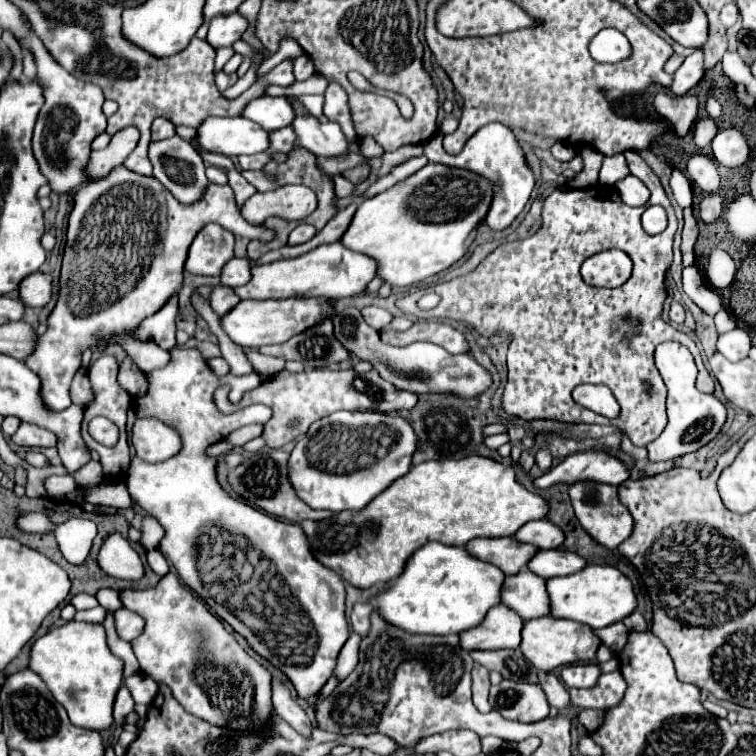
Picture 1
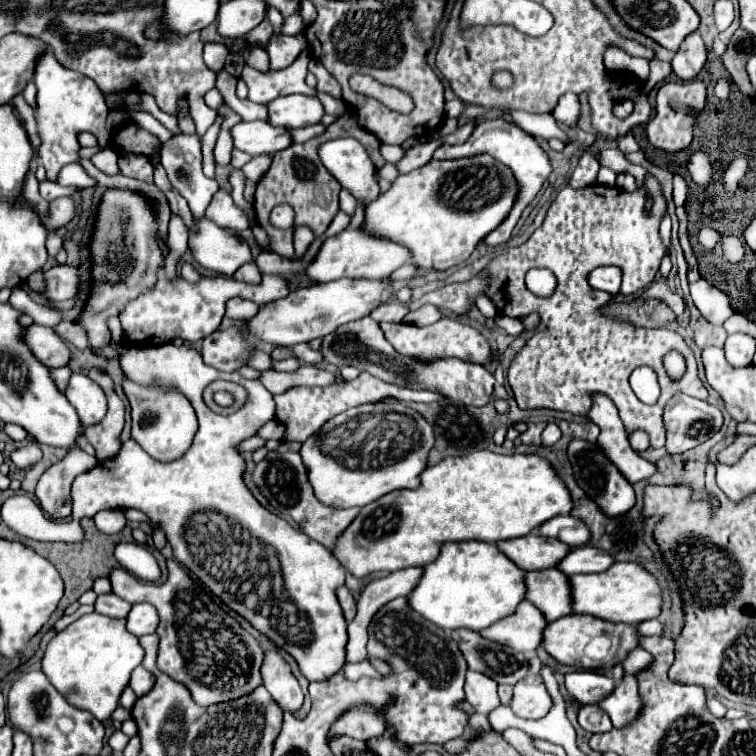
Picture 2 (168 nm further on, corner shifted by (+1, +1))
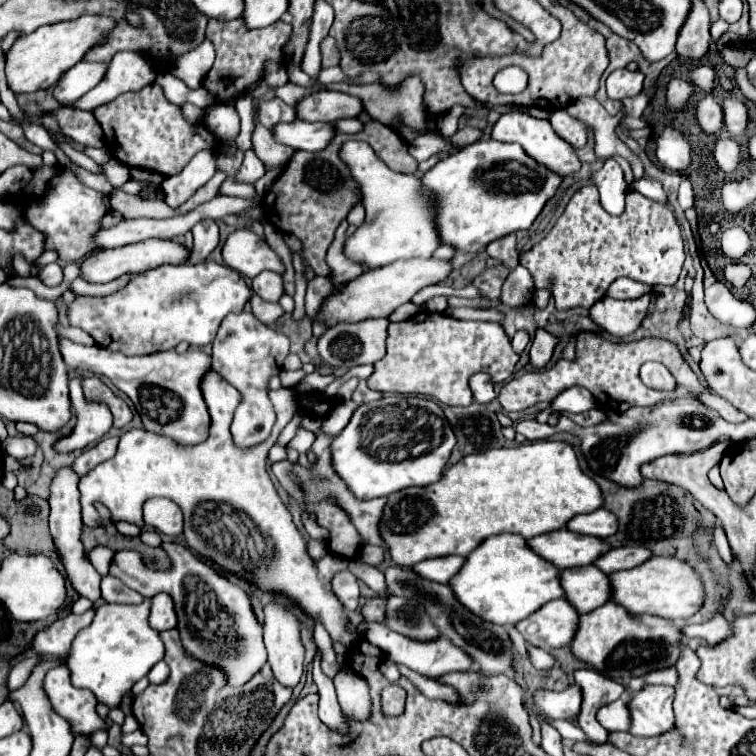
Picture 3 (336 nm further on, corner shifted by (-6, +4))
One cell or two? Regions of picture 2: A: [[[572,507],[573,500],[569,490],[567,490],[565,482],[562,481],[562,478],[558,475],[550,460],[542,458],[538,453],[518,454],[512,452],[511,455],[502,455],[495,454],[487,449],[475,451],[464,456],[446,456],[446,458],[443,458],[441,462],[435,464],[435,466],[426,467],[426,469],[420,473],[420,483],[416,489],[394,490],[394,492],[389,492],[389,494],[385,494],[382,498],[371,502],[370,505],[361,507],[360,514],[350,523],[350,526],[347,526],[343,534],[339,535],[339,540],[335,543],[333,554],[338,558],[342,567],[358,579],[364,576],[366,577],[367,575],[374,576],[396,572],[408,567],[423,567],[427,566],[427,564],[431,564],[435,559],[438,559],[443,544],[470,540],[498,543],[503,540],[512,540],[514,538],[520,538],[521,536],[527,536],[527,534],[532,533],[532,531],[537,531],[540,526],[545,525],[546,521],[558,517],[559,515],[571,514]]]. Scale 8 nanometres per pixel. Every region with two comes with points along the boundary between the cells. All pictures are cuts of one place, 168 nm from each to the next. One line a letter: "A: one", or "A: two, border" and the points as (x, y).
A: one

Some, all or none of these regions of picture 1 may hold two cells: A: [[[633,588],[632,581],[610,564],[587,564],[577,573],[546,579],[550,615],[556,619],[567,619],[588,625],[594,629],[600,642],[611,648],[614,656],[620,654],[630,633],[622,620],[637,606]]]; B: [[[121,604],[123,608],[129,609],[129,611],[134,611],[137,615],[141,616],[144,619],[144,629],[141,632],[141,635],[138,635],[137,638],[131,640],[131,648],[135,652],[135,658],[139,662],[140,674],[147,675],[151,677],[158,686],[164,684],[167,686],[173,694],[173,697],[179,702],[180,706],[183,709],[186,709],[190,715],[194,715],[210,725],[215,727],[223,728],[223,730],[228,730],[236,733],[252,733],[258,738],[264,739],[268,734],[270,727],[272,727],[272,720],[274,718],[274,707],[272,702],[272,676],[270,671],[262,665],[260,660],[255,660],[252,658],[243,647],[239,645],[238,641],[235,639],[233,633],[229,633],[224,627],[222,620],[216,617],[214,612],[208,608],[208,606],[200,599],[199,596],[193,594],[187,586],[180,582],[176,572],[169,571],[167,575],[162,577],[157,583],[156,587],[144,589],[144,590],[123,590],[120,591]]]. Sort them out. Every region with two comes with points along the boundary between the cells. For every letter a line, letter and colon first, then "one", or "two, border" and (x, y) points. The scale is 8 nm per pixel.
A: two, border (621, 621), (612, 622), (594, 630)
B: one

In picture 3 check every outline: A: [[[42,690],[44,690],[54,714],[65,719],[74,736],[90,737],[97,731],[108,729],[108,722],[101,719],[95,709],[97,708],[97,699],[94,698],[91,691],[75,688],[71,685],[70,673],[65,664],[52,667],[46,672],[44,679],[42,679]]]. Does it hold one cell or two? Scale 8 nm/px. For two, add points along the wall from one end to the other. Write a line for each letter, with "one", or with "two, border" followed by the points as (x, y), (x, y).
A: one

